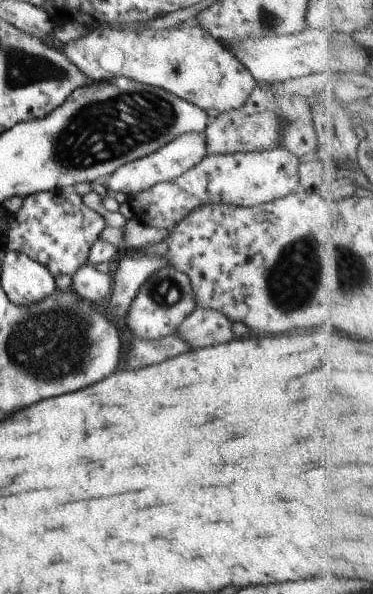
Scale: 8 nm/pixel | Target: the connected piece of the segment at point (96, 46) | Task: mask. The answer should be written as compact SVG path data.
M191 22L180 28L163 30L97 28L82 38L68 41L62 53L90 80L100 82L123 76L151 87L160 87L204 111L238 110L257 85L235 55Z

